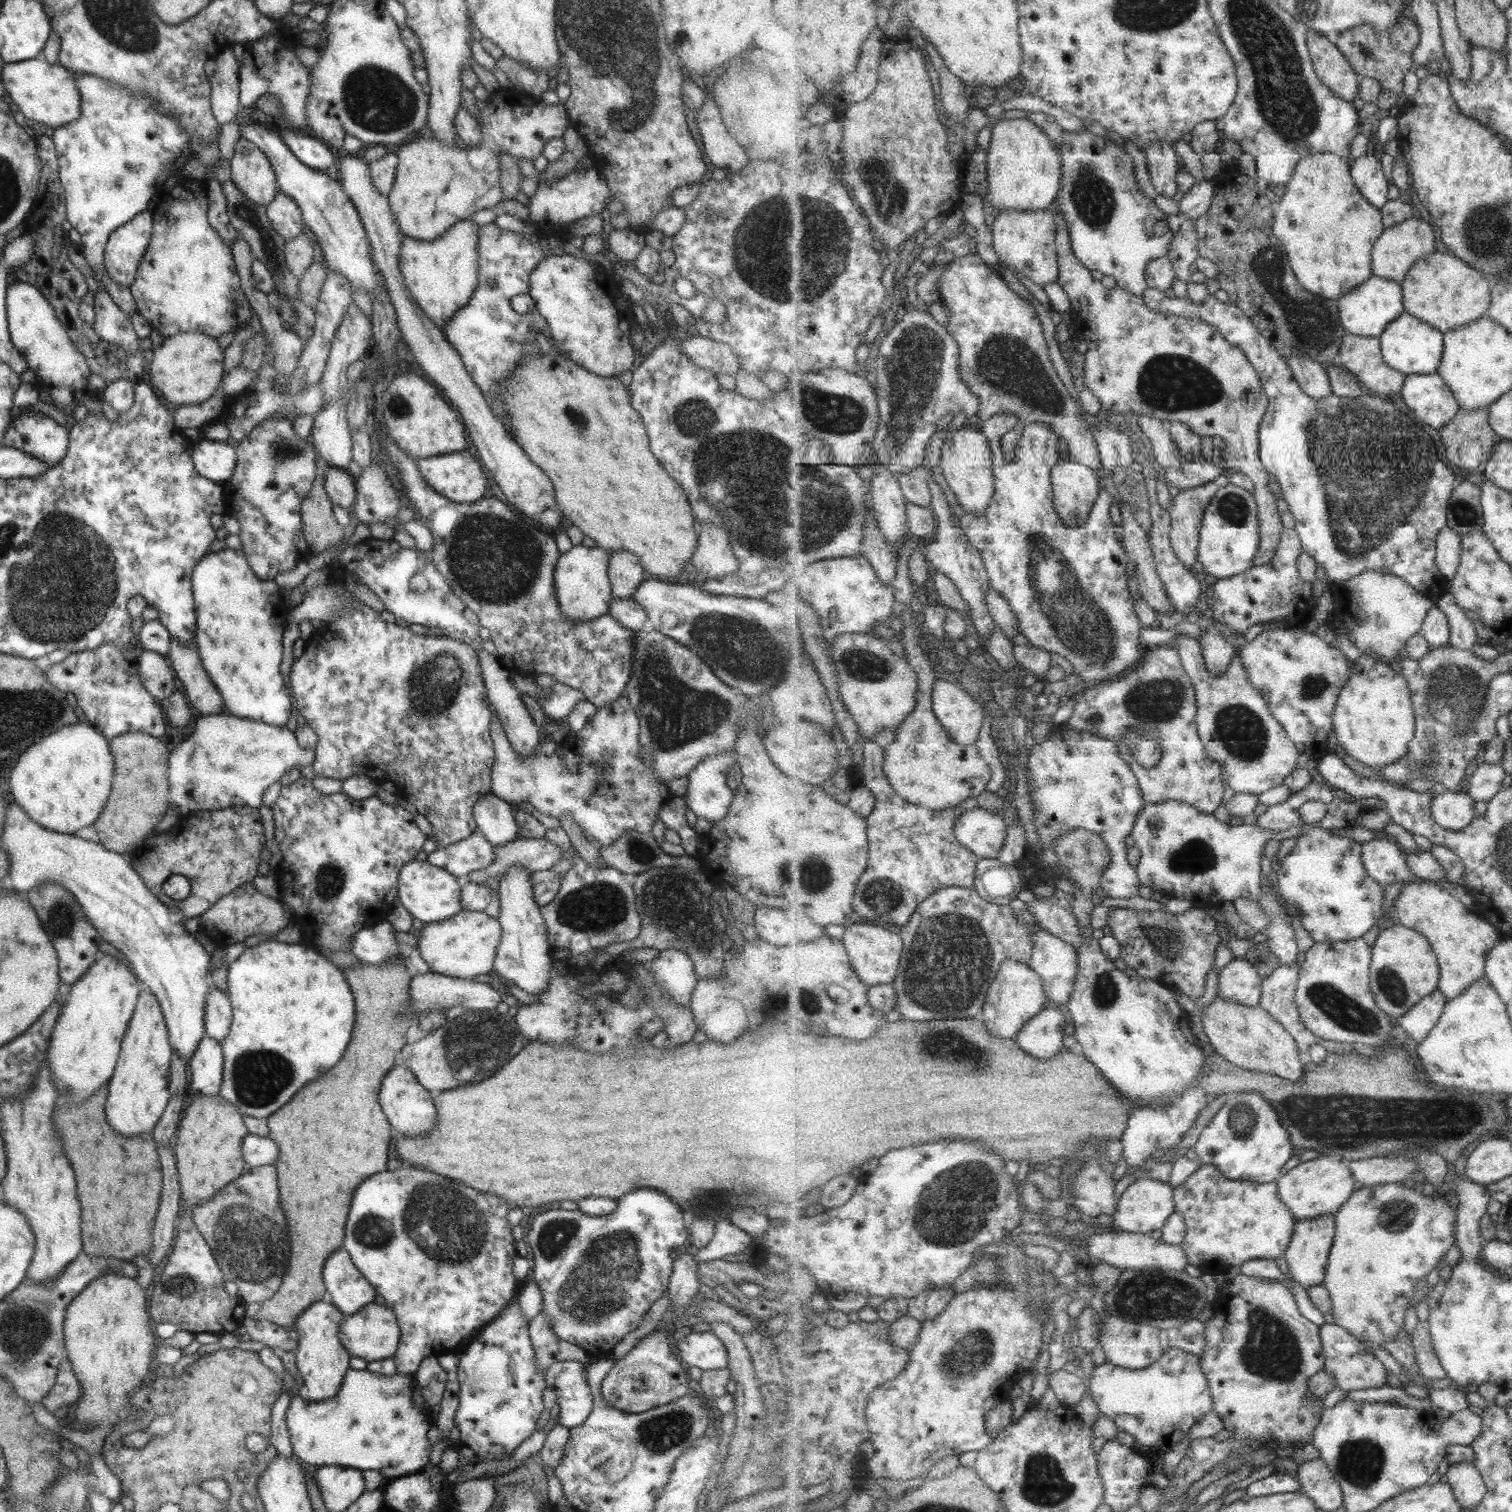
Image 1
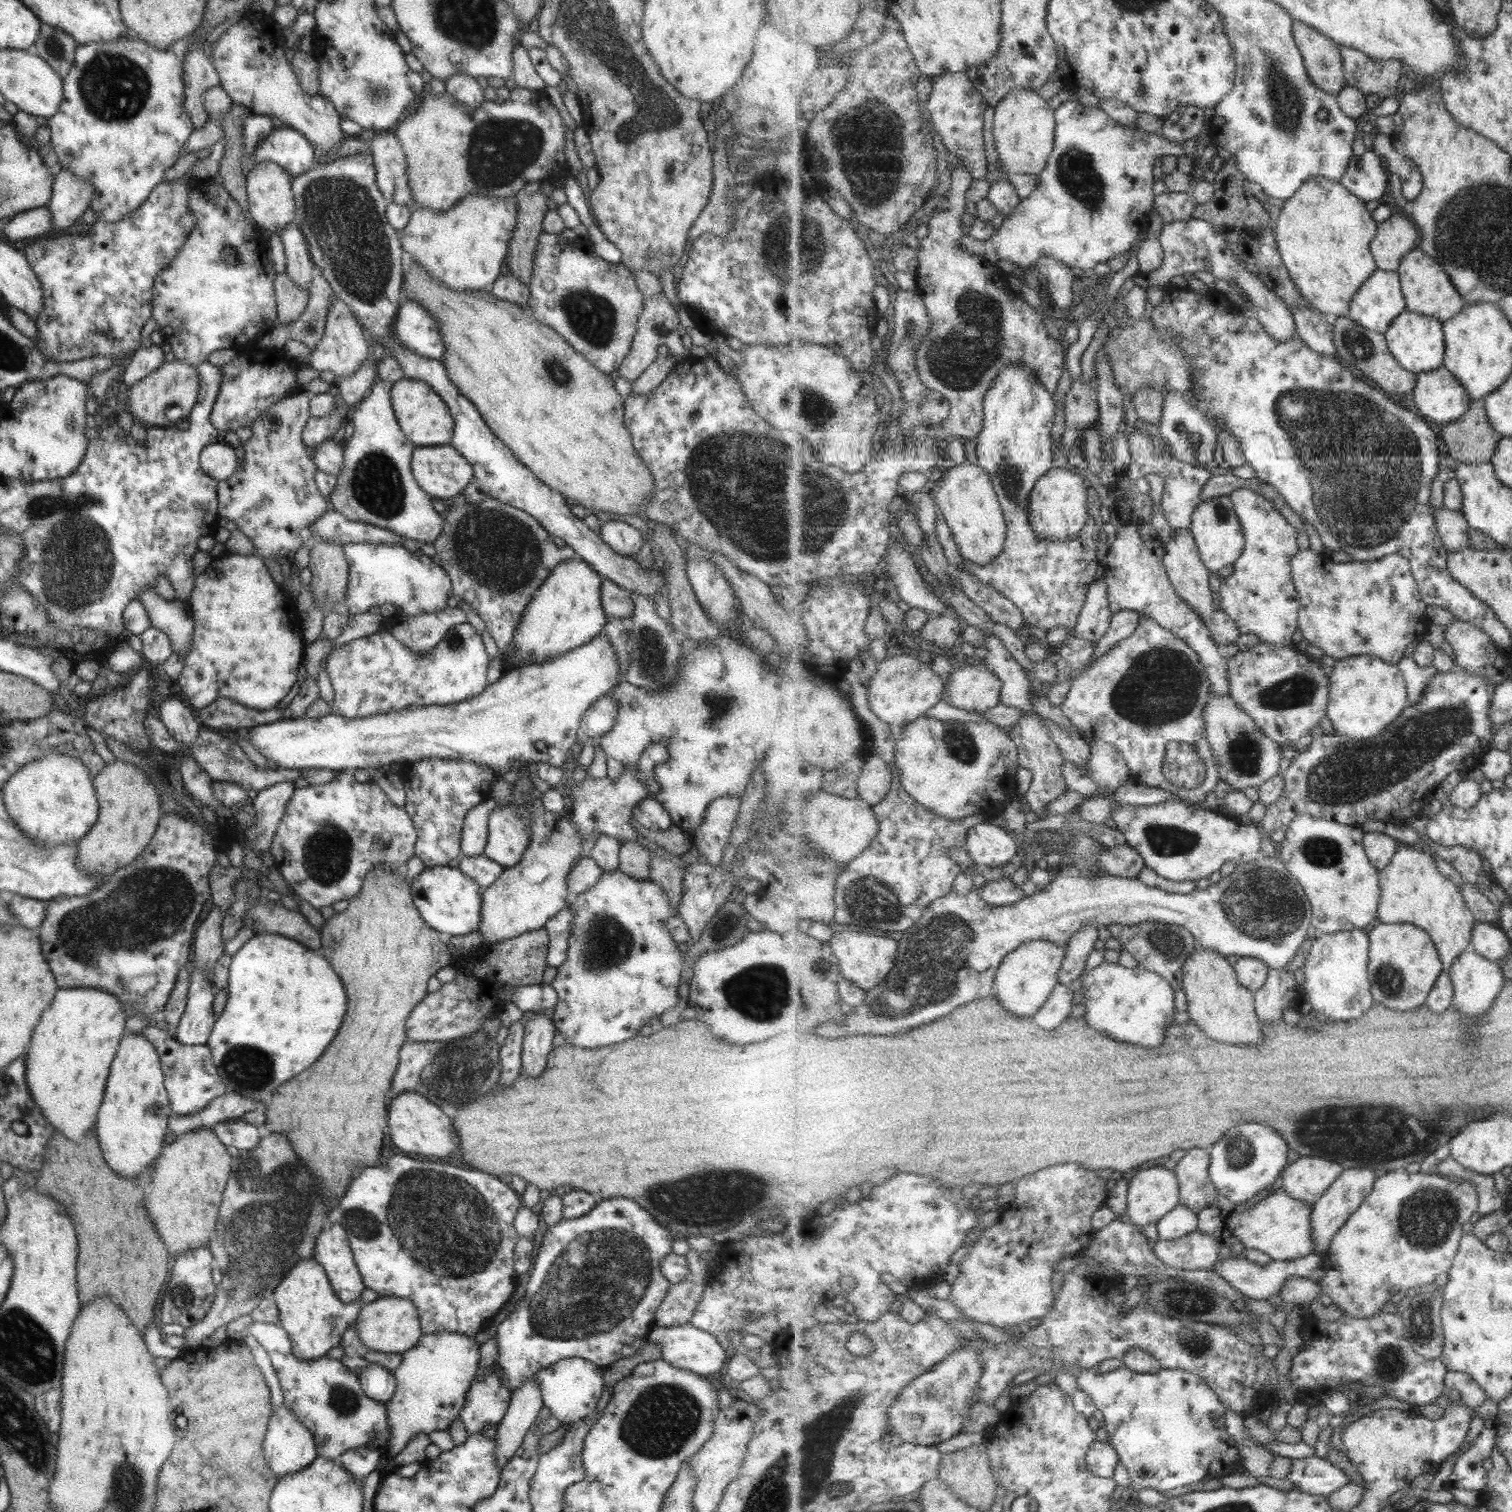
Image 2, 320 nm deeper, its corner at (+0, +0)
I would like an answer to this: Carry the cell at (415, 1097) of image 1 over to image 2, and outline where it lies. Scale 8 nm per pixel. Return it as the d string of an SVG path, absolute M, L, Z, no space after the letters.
M405 1091L395 1097L389 1097L386 1106L387 1124L391 1142L403 1150L423 1156L445 1158L457 1150L458 1136L455 1134L452 1120L428 1099L413 1091Z

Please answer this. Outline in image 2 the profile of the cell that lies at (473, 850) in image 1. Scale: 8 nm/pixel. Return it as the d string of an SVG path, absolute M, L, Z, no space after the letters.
M489 798L465 813L459 844L461 856L483 855L487 843L488 816L498 803Z

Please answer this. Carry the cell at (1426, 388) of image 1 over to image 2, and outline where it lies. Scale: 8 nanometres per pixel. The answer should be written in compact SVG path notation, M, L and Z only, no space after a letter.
M1445 366L1429 373L1419 373L1416 389L1409 400L1417 402L1421 415L1443 426L1465 417L1472 398L1460 380Z

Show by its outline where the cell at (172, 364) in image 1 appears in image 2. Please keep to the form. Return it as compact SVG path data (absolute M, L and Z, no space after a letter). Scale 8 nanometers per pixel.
M181 360L164 361L157 371L142 378L140 382L127 388L127 404L133 421L143 422L149 426L170 428L172 424L165 417L165 410L177 406L181 410L180 421L185 421L190 415L195 398L199 392L199 377L195 367L191 367Z

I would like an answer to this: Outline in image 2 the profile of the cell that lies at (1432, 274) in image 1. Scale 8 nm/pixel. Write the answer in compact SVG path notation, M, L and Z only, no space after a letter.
M1415 248L1404 256L1400 262L1398 274L1409 311L1429 315L1444 322L1459 314L1467 304L1460 291L1457 290L1448 270L1437 262L1436 258L1420 248Z

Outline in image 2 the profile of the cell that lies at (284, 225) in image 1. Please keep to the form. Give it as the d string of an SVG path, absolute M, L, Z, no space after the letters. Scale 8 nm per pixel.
M292 223L279 231L286 262L285 273L290 281L300 288L307 289L311 279L320 274L320 270L313 264L308 251L303 232Z

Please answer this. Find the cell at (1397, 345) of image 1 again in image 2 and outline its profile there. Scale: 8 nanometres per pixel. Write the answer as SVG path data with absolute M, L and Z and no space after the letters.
M1405 310L1392 322L1392 325L1386 332L1386 338L1388 339L1388 347L1392 351L1393 357L1406 370L1417 374L1429 373L1444 366L1446 338L1444 323L1440 319Z

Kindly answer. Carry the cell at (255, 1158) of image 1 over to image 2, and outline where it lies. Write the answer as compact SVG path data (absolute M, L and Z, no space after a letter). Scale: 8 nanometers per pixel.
M240 1117L220 1120L211 1129L223 1146L236 1148L238 1151L255 1148L260 1139L256 1127Z

